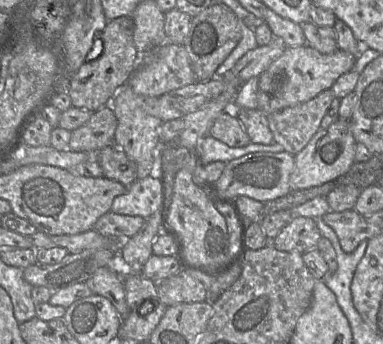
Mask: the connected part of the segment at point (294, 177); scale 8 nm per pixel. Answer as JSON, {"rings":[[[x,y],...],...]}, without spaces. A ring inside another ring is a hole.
{"rings":[[[337,119],[328,128],[320,128],[294,156],[294,168],[289,178],[291,190],[320,186],[342,176],[355,163],[355,146],[349,120]]]}

